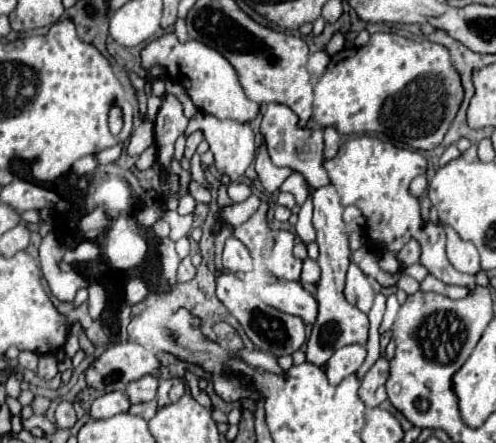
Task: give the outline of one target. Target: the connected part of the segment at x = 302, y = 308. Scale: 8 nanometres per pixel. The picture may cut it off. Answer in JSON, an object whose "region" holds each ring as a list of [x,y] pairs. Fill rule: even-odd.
{"region":[[[301,282],[269,284],[265,286],[263,300],[285,314],[299,316],[303,324],[313,324],[317,318],[317,300]]]}

